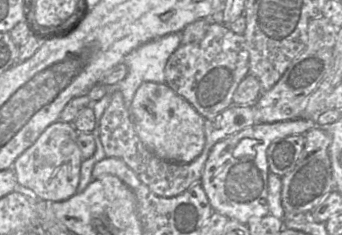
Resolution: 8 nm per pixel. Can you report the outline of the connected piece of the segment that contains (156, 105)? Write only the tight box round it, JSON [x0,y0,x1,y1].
[129,82,205,163]

